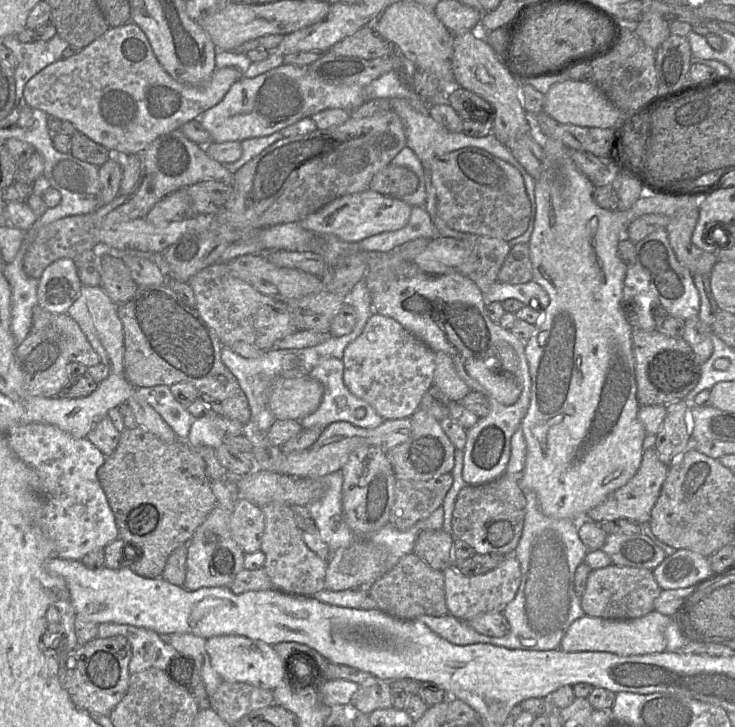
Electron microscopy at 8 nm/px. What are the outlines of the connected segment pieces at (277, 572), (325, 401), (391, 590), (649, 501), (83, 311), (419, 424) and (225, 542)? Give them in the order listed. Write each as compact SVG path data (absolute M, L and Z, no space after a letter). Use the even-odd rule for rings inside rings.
M269 503L261 507L265 520L261 551L265 555L263 569L273 587L287 594L312 596L325 589L324 579L327 561L312 552L303 541L291 506L284 503Z
M334 357L323 360L312 370L310 377L323 385L324 393L318 409L301 420L304 428L324 430L333 422L344 421L360 428L374 429L385 421L371 405L349 391L343 373L343 361Z
M414 553L404 555L389 571L369 585L368 593L368 597L376 601L377 609L401 620L415 620L421 615L440 617L449 613L442 572L432 569Z
M655 449L643 452L641 465L634 477L623 487L611 493L601 504L590 509L586 518L596 523L625 518L639 524L649 523L651 511L660 495L662 485L667 477L669 466L658 457Z
M82 284L78 298L70 306L67 314L78 323L98 354L100 362L109 368L110 373L124 375L124 332L117 307L101 286Z
M422 408L410 417L409 439L387 452L395 477L406 480L429 480L445 473L451 473L455 462L455 447L440 422Z
M216 505L196 529L187 546L186 576L183 587L194 591L202 587L229 586L244 569L244 555L230 533L231 510Z

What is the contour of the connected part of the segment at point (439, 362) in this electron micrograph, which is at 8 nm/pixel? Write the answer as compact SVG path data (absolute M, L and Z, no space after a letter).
M436 352L433 386L438 387L451 402L459 402L471 389L459 376L452 358L443 353Z

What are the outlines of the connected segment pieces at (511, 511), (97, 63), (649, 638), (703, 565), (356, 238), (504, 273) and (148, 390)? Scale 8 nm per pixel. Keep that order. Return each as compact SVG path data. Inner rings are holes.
M505 472L500 478L486 484L463 487L456 498L452 516L452 535L470 545L475 553L513 555L522 535L526 513L526 499L517 478Z
M129 22L110 27L75 55L46 66L26 83L23 94L30 107L71 122L78 132L124 157L141 153L156 138L198 119L242 77L238 69L224 67L202 85L179 83L160 65L143 31Z
M657 611L636 619L614 620L583 616L575 620L562 638L559 649L564 652L599 651L619 656L646 655L665 652L665 629L671 617Z
M677 549L653 570L662 590L691 587L697 580L712 571L709 557L688 549Z
M366 190L336 198L299 223L305 230L317 234L332 234L342 241L358 243L365 238L403 228L408 223L411 209L412 206L399 198Z
M528 243L513 246L504 260L497 282L524 284L532 280L532 263Z
M166 385L138 387L138 393L150 404L172 428L177 437L187 440L193 422L187 407L178 402Z

